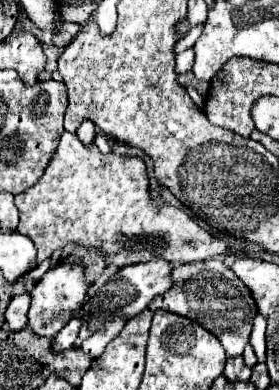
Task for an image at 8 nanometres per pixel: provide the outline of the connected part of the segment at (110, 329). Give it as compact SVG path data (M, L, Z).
M116 318L116 320L108 322L108 326L104 326L102 330L98 330L98 332L92 334L90 338L86 338L86 340L80 344L80 350L86 352L86 354L90 354L92 358L98 358L98 356L104 352L106 344L122 330L124 324L126 324L126 318Z

